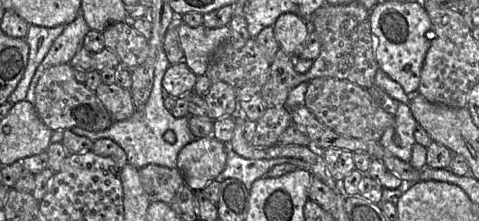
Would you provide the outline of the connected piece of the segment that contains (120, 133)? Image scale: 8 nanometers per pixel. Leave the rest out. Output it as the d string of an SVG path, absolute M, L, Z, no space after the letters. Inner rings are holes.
M164 49L158 52L154 82L151 94L143 110L135 110L132 116L123 121L116 121L103 131L89 131L80 127L72 127L70 130L80 136L85 136L92 141L100 138L109 138L122 147L127 155L128 163L140 169L148 164L156 164L168 168L177 168L177 157L180 150L196 138L189 127L189 116L176 118L164 106L164 97L166 95L162 81L167 68L171 65L168 61ZM172 130L176 135L174 143L168 143L164 139L164 133Z

